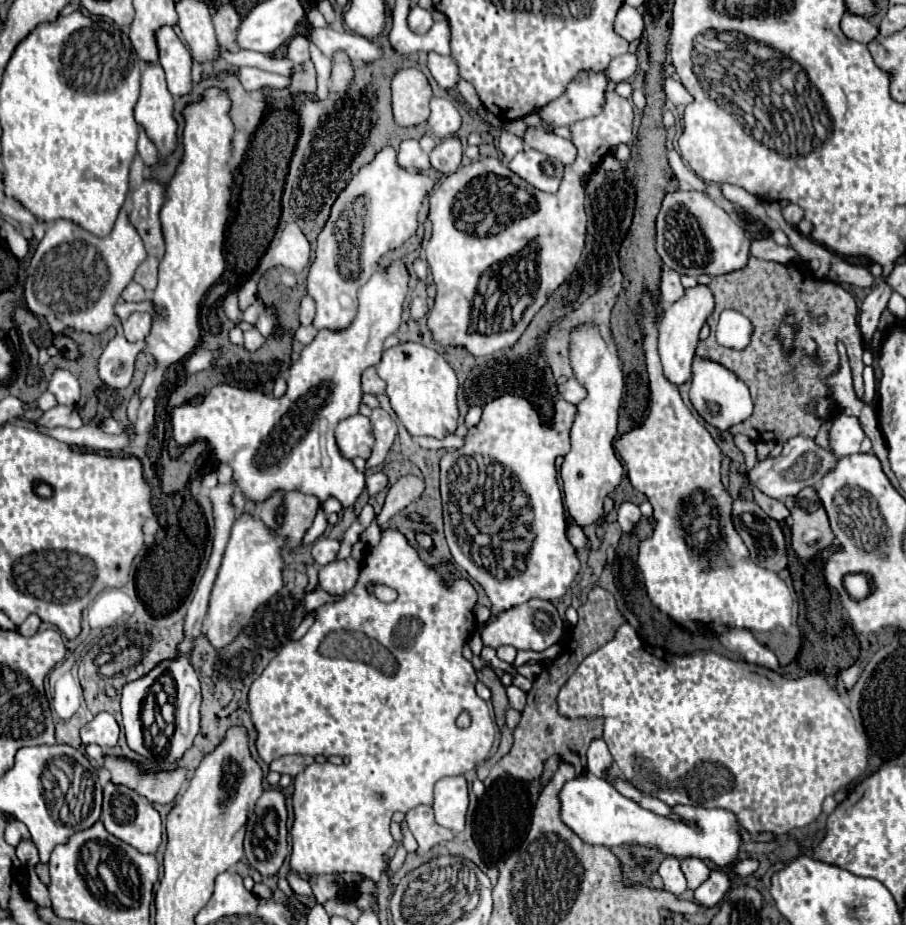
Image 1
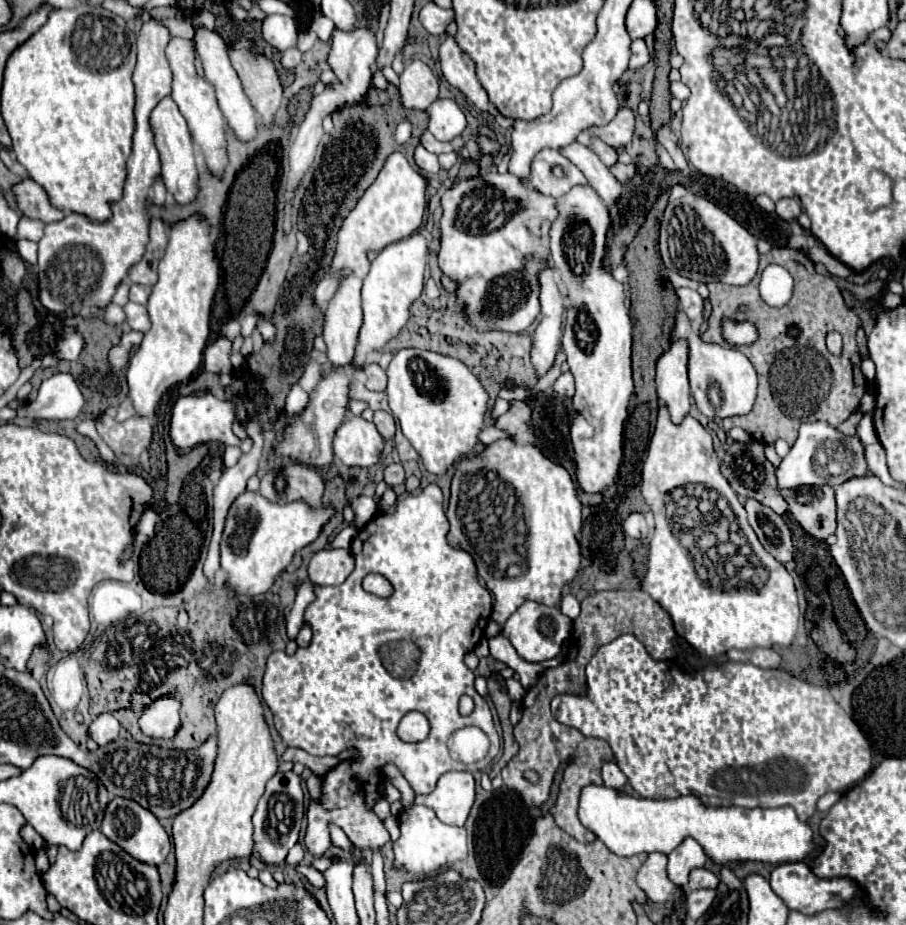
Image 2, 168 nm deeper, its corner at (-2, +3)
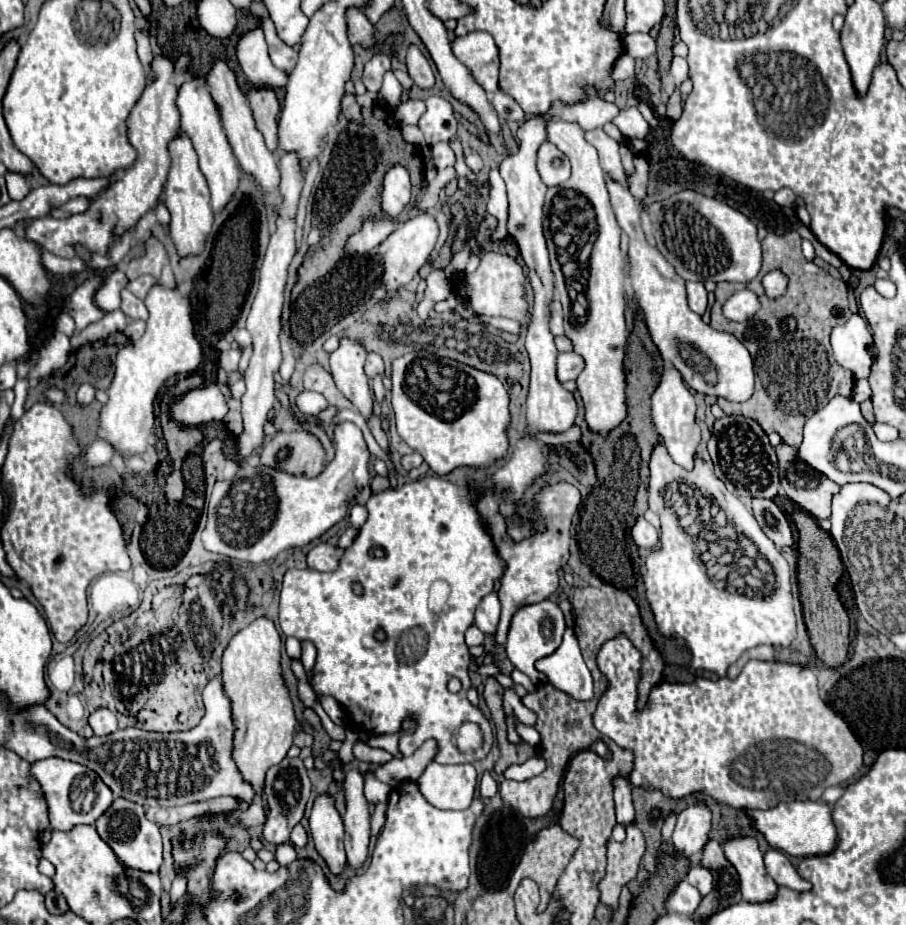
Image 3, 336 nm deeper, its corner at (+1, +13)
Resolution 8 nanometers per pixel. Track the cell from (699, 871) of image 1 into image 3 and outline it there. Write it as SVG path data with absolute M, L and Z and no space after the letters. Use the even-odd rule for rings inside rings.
M702 865L692 867L692 869L688 871L686 879L688 879L694 887L698 887L698 891L700 891L702 895L710 893L710 889L712 889L712 873L710 873L706 867L702 867Z

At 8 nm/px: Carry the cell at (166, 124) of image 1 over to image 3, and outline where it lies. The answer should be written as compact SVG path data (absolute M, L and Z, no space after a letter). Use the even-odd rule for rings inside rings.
M182 129L176 133L174 141L170 141L168 151L172 157L172 167L170 167L166 185L164 185L164 203L172 215L170 237L174 239L176 249L182 257L196 255L204 249L204 241L206 241L212 221L214 221L212 207L210 207L208 183L198 167L198 155L192 147L192 141L190 141L190 137L186 137L186 133L182 133Z

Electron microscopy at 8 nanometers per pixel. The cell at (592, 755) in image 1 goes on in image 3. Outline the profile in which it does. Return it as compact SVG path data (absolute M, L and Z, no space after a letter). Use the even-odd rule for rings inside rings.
M614 775L614 803L616 803L616 817L620 823L630 825L635 820L635 809L632 798L630 781L624 775Z

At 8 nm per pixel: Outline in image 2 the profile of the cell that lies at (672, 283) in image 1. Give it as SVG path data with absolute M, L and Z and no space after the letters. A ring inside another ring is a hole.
M687 287L677 289L677 295L679 295L679 303L681 303L683 311L687 313L687 317L695 325L699 325L701 317L703 317L703 299L701 299L701 295L693 289L687 289Z

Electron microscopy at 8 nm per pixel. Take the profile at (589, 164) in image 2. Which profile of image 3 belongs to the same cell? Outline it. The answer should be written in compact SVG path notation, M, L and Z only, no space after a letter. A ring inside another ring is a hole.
M606 175L606 189L618 219L618 225L628 235L630 277L634 295L644 313L650 337L660 349L664 361L672 363L684 377L684 383L702 395L714 395L728 401L746 401L754 391L754 363L748 349L730 333L722 333L706 325L696 313L688 309L684 279L678 277L674 267L646 241L640 227L642 209L638 199L616 179Z

